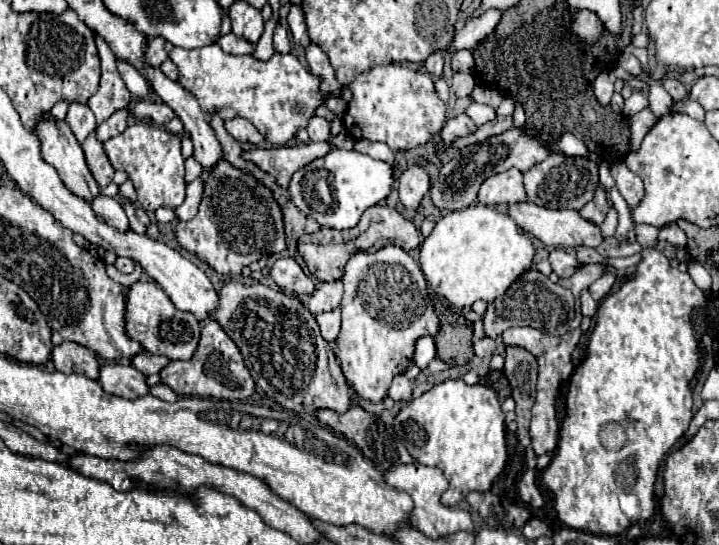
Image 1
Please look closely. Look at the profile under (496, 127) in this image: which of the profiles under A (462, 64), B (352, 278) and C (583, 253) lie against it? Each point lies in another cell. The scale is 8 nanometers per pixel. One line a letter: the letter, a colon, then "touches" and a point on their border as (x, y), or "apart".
A: apart
B: apart
C: apart

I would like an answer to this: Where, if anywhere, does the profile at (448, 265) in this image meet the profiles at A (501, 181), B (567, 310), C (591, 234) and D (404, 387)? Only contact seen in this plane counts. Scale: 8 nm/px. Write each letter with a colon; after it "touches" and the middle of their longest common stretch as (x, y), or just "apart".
A: touches (487, 205)
B: touches (511, 283)
C: touches (517, 225)
D: apart

